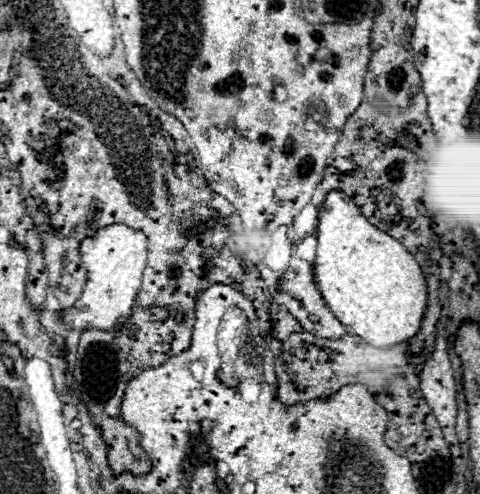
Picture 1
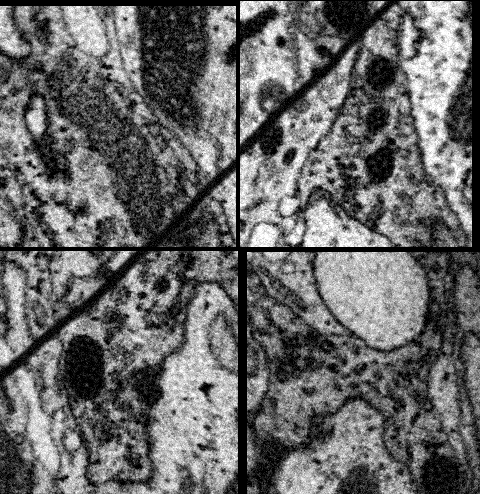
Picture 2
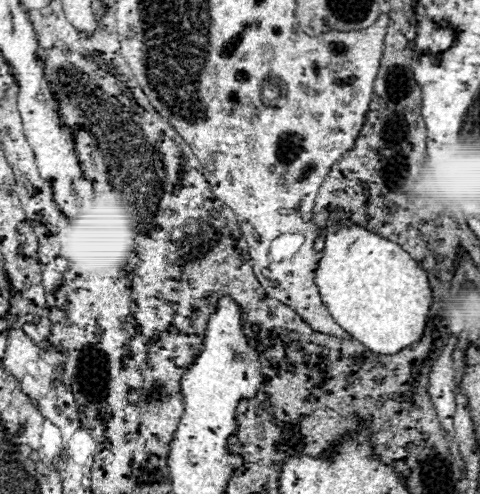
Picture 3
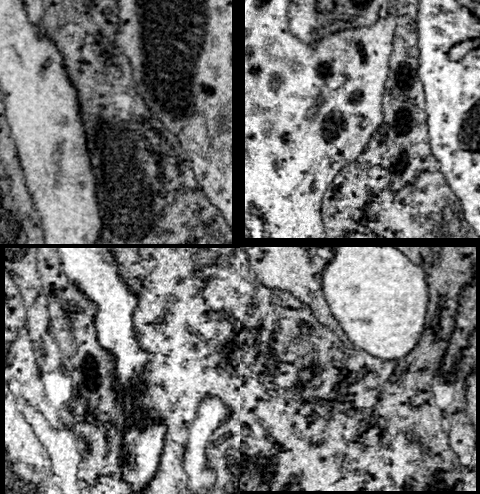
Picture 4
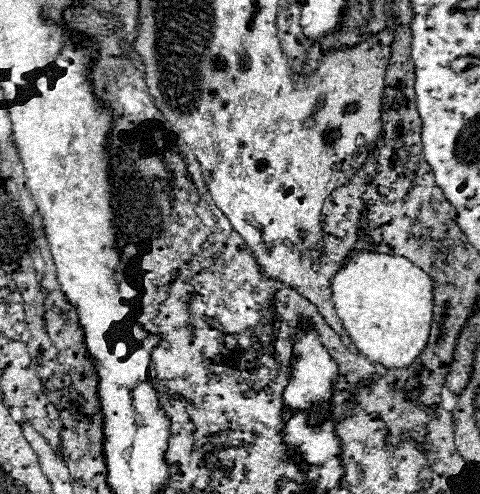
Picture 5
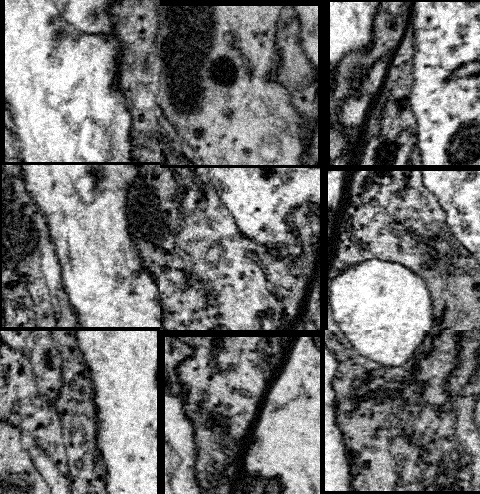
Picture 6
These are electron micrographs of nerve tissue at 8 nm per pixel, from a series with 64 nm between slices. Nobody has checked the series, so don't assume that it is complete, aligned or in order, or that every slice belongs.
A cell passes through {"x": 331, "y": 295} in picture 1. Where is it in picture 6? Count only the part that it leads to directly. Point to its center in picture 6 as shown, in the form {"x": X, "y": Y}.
{"x": 384, "y": 309}

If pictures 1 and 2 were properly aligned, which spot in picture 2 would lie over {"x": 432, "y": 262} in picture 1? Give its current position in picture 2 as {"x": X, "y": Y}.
{"x": 432, "y": 260}

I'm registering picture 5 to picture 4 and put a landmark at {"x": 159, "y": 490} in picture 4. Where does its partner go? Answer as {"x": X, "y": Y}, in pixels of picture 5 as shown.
{"x": 155, "y": 489}

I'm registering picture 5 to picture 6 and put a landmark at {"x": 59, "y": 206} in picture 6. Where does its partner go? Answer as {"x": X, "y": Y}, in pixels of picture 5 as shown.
{"x": 49, "y": 207}

